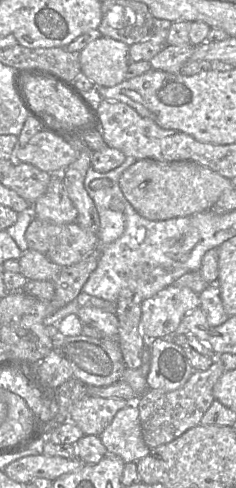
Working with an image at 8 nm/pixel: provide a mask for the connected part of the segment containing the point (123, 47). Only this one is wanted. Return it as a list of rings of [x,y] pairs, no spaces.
[[[102,35],[79,52],[81,72],[95,86],[115,86],[126,79],[128,51],[126,43]]]

